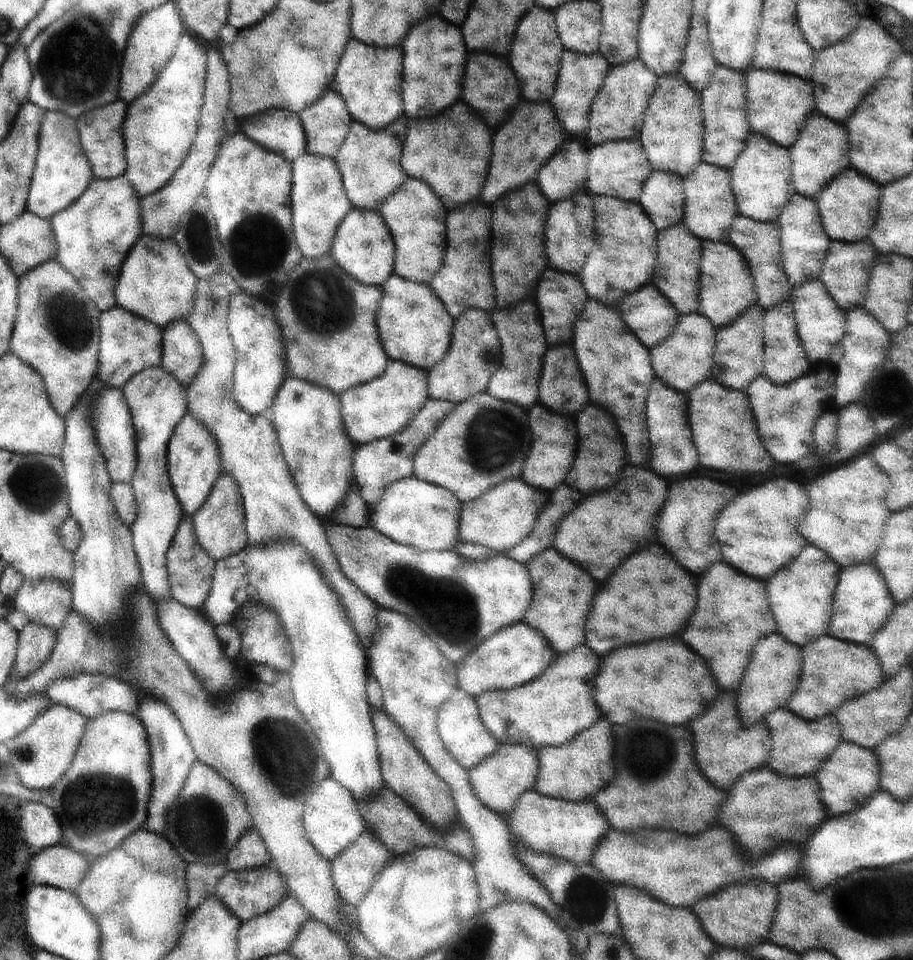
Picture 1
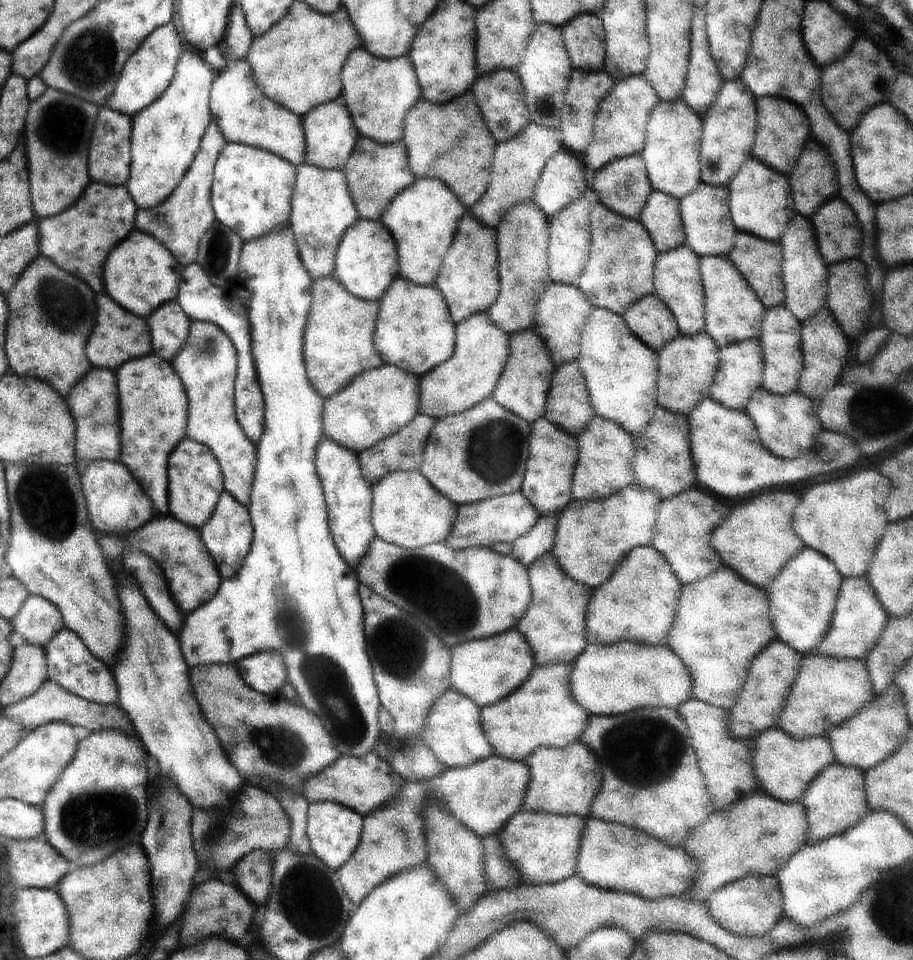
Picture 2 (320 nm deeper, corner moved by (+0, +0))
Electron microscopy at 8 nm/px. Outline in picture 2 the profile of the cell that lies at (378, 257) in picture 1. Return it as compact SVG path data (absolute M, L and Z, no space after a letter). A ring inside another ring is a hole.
M360 219L346 232L337 250L336 272L333 276L350 291L367 301L380 301L398 276L399 252L388 232L389 227L381 221Z

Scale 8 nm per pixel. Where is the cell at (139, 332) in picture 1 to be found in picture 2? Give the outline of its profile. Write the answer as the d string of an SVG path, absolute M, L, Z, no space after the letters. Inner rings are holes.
M108 292L98 294L97 308L97 321L89 340L89 357L94 367L117 371L126 362L148 357L153 353L153 332L149 319L129 311Z

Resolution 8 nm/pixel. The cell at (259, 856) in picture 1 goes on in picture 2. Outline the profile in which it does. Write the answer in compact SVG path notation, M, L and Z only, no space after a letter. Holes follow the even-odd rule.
M254 849L242 857L232 869L238 888L255 905L262 908L272 892L274 854L264 849Z

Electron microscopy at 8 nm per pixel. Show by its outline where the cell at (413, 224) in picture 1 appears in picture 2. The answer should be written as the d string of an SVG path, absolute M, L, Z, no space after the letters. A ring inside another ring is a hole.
M418 178L413 185L396 195L381 218L397 239L401 259L401 275L419 285L435 284L444 254L453 244L460 218L466 214L466 206L456 198L452 189L448 190L440 179Z

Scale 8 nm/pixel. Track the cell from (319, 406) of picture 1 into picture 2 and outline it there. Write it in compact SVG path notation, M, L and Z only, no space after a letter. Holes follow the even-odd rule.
M321 438L317 448L317 473L321 477L321 485L325 491L325 503L328 513L328 524L332 532L332 540L337 549L350 566L356 569L359 562L369 552L369 546L377 531L373 525L374 483L365 477L364 467L361 465L360 454L335 443L332 439Z

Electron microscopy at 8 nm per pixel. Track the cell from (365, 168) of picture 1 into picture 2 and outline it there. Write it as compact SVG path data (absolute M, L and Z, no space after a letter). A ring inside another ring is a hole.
M362 137L356 141L356 148L344 168L349 191L357 207L360 219L380 221L397 194L413 185L414 176L408 168L408 156L404 141L383 145L374 139Z

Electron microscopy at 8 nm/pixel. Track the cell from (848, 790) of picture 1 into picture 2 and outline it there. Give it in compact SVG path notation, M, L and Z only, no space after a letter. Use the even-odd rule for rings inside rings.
M834 762L812 782L802 804L806 805L809 814L808 843L821 843L827 838L845 833L870 811L868 795L865 793L865 771Z

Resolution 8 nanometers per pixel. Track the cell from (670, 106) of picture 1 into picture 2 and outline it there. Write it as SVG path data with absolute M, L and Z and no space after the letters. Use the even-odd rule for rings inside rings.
M682 100L659 102L658 110L649 117L642 158L646 158L646 170L654 190L674 198L689 196L700 182L700 138L703 137L700 118Z

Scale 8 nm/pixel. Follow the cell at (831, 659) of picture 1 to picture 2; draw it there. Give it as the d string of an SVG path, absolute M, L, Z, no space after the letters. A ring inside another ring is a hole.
M810 653L804 655L800 672L789 692L779 728L795 739L822 736L832 728L841 725L861 713L874 698L868 676L868 664L860 659L838 659Z

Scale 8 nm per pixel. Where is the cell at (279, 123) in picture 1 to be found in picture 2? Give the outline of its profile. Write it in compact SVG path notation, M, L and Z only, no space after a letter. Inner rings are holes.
M228 58L228 64L219 69L210 98L212 119L217 122L226 142L270 150L293 163L295 167L305 162L306 132L303 129L303 117L268 98L258 86L258 79L252 75L252 65L246 60Z

